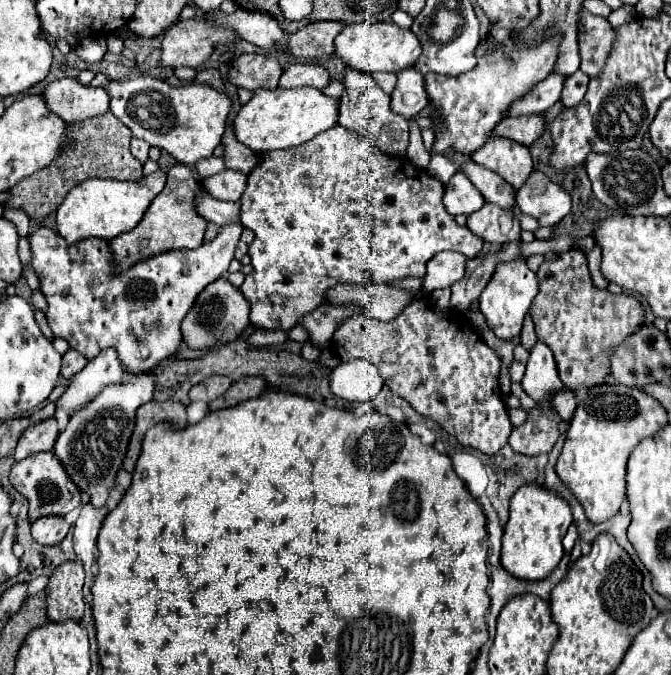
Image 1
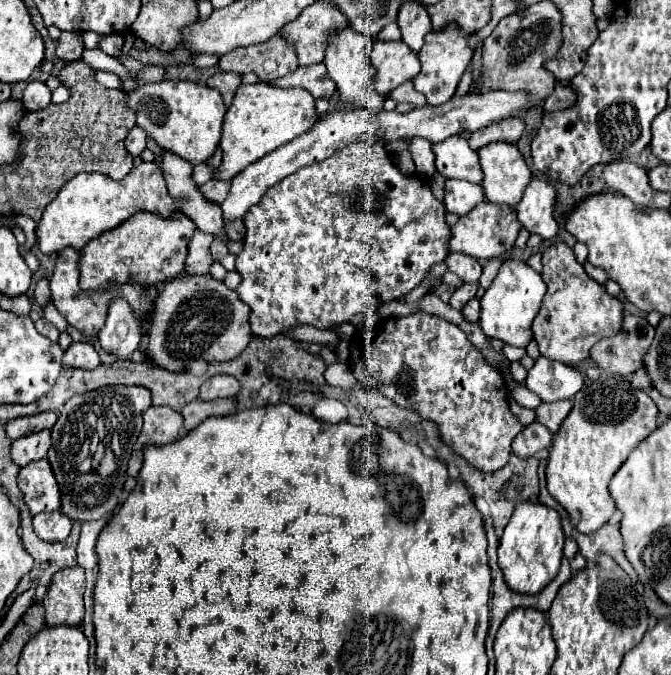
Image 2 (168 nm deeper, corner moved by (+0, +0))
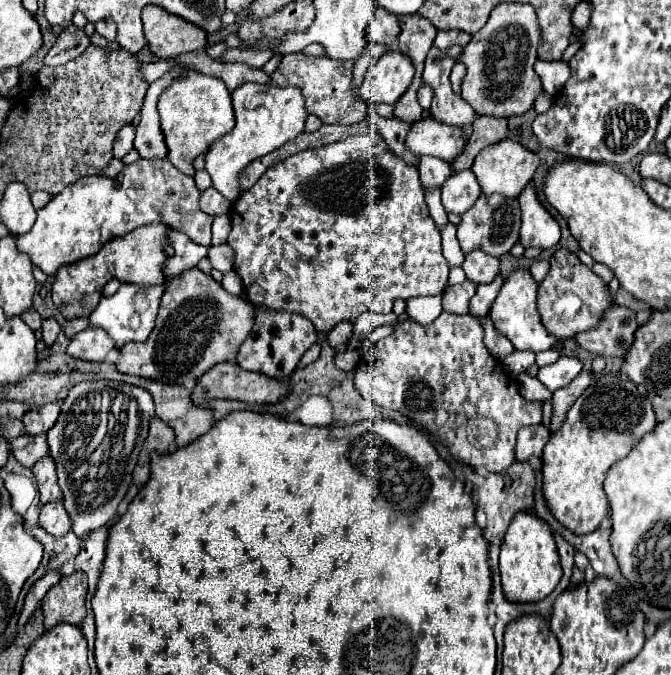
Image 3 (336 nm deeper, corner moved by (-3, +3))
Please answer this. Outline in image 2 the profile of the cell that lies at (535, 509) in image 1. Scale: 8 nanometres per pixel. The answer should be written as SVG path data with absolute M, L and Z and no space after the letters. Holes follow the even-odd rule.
M523 501L513 511L501 539L499 539L499 567L505 575L505 583L523 595L533 595L545 589L549 581L559 573L561 555L563 555L563 541L565 535L561 531L561 519L557 511L541 505Z

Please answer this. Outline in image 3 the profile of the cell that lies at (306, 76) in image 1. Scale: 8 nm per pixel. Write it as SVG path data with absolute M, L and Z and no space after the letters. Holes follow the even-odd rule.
M302 52L286 54L274 74L270 76L270 84L274 86L296 86L302 90L306 98L306 110L316 114L322 124L356 124L366 116L364 104L358 104L352 98L352 66L344 66L342 62L330 60L326 56L314 58Z

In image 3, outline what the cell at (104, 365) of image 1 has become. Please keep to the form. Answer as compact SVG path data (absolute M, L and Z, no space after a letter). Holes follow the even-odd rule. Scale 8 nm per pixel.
M120 284L114 296L102 296L98 308L90 314L90 326L102 328L114 340L118 348L128 342L144 342L154 328L154 320L158 314L158 302L164 292L164 286L136 286L136 284Z

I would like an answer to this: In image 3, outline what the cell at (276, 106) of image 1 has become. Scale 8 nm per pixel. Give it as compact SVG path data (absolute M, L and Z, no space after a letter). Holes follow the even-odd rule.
M246 82L232 92L232 106L236 112L236 126L224 138L216 140L206 152L206 172L210 174L214 188L220 190L228 200L238 196L238 172L252 160L262 158L294 140L304 130L306 120L304 96L298 88Z

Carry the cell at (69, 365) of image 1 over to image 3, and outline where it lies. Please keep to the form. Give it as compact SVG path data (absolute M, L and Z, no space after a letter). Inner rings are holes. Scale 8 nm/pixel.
M88 326L70 340L66 352L80 360L104 362L104 356L110 348L114 348L114 342L108 338L108 334L104 334L104 330L94 330L92 326Z

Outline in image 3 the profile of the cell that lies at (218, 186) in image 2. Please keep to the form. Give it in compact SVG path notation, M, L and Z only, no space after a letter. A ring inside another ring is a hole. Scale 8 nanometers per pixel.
M214 186L206 188L202 192L202 198L200 198L200 208L210 214L210 216L218 216L218 214L228 214L230 212L230 202L218 192L214 190Z

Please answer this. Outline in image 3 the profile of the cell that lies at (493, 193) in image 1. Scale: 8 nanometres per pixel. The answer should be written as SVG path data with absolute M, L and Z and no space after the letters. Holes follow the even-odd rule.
M438 120L414 122L406 138L406 146L418 156L436 156L452 164L466 148L468 140L460 126L450 126Z

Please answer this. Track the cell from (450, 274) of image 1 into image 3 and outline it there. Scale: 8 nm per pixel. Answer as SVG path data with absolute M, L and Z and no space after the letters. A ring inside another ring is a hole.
M472 250L470 254L466 254L462 268L468 280L476 284L490 284L498 274L498 258L492 258L482 250Z

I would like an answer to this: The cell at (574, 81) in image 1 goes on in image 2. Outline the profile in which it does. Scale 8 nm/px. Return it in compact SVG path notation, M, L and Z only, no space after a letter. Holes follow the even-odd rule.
M557 85L555 91L545 99L543 103L543 111L557 111L557 109L565 109L573 103L575 99L575 91L567 85Z

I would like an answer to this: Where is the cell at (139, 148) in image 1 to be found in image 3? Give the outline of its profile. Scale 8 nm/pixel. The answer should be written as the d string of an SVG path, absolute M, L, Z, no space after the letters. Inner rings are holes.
M128 124L118 132L118 138L114 142L114 156L124 158L132 148L134 148L134 136L136 136L136 126Z

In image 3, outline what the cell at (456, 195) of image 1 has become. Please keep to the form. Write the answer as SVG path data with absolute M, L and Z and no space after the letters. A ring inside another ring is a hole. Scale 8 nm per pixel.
M462 170L462 172L452 174L442 184L442 206L446 208L446 212L464 214L468 208L474 206L480 194L482 190L472 170Z

